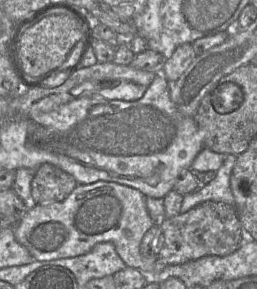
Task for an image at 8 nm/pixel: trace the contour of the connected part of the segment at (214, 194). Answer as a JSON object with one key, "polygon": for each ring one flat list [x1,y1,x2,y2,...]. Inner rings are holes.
{"polygon":[[227,155,211,182,195,192,184,195,180,213,185,213,208,200,221,201,234,206,235,198,231,190,231,175,236,160,237,156]]}

